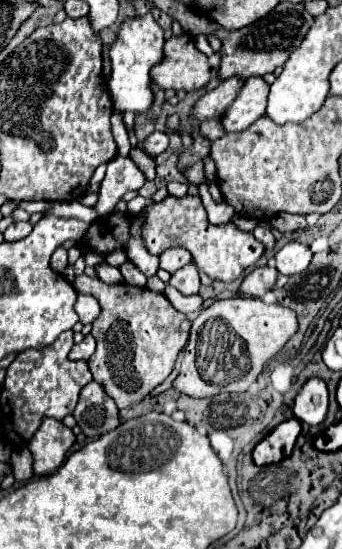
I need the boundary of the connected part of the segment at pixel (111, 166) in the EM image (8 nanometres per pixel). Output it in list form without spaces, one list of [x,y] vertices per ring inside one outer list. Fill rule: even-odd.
[[[116,155],[106,167],[106,177],[102,179],[102,185],[98,191],[98,203],[94,209],[98,211],[98,215],[112,213],[124,193],[138,191],[144,183],[146,183],[146,177],[134,165],[134,161],[130,157]]]

